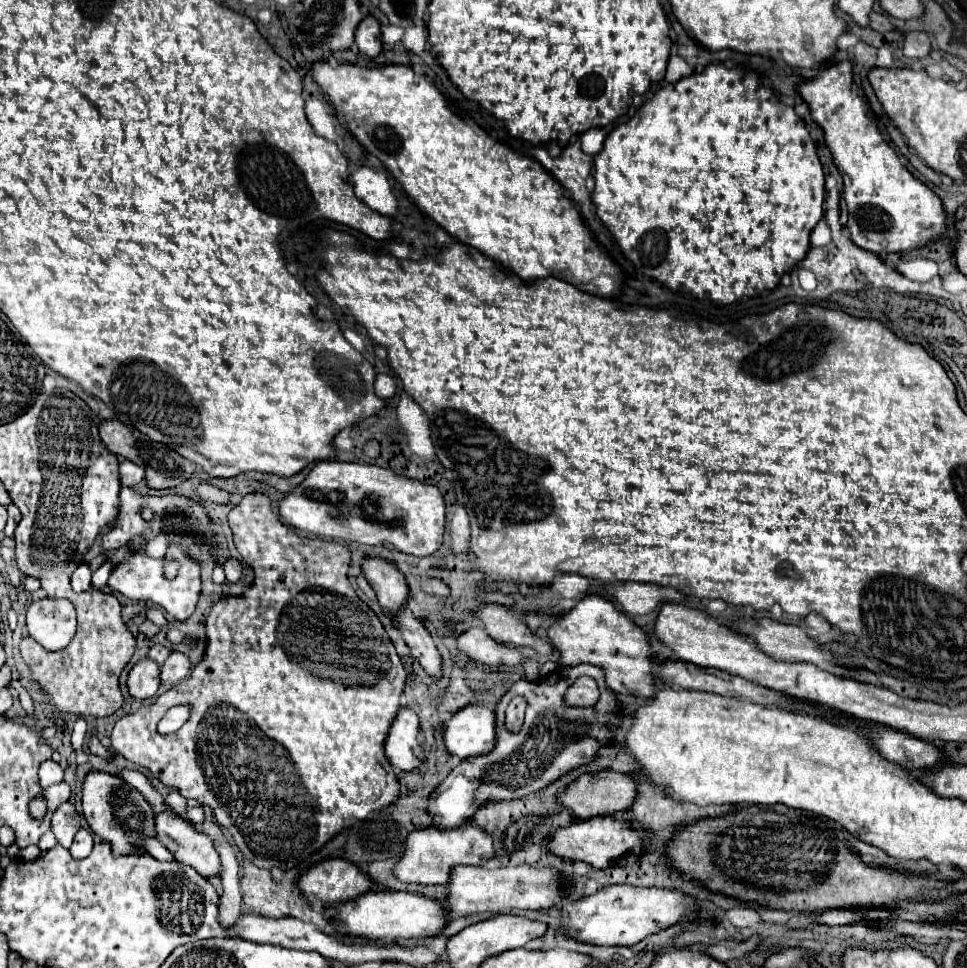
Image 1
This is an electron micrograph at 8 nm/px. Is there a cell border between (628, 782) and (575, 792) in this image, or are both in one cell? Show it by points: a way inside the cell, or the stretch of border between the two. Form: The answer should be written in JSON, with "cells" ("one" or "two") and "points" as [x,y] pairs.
{"cells":"one","points":[[602,789]]}

